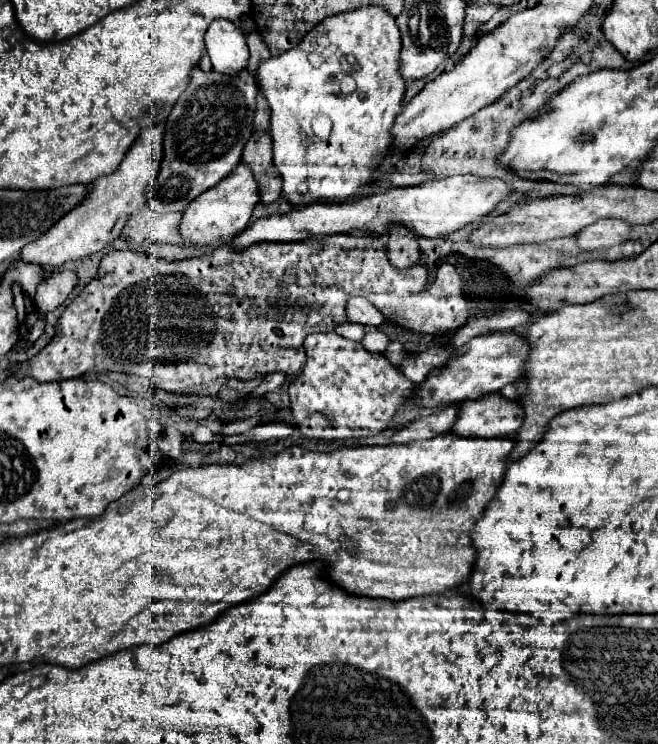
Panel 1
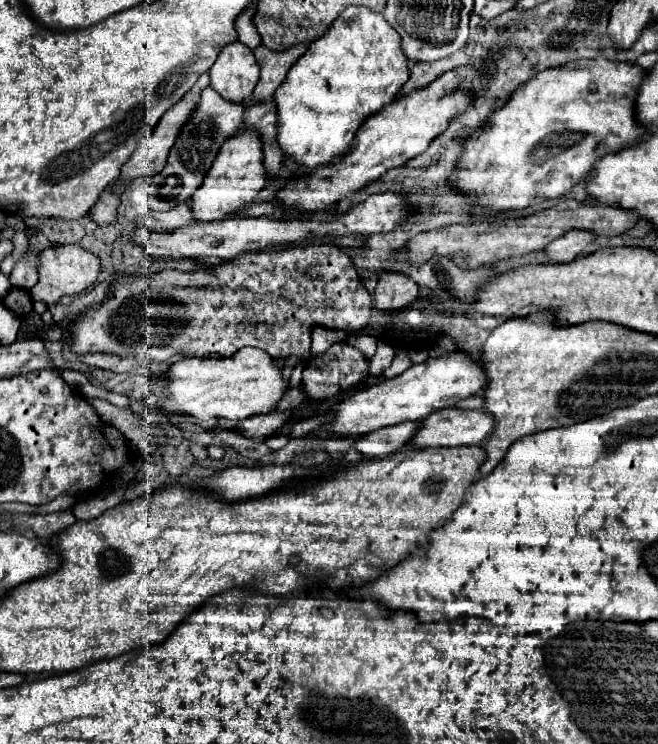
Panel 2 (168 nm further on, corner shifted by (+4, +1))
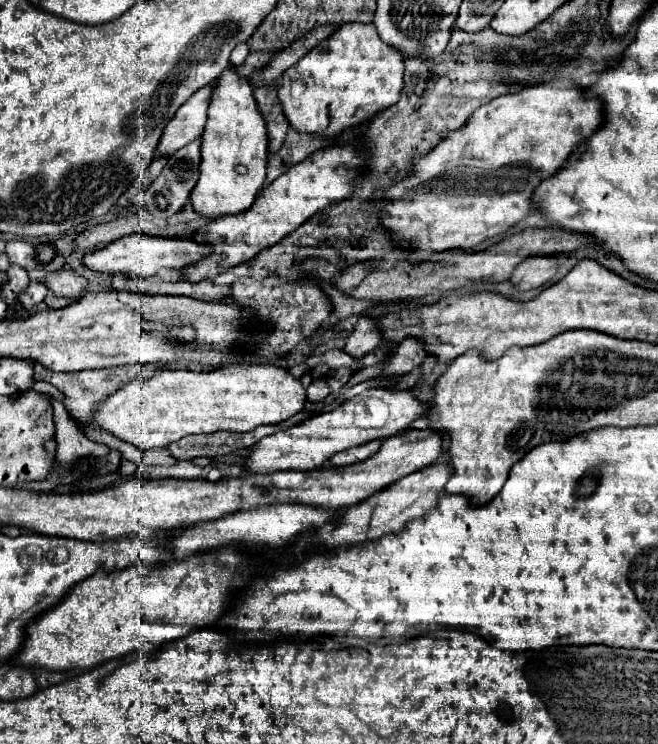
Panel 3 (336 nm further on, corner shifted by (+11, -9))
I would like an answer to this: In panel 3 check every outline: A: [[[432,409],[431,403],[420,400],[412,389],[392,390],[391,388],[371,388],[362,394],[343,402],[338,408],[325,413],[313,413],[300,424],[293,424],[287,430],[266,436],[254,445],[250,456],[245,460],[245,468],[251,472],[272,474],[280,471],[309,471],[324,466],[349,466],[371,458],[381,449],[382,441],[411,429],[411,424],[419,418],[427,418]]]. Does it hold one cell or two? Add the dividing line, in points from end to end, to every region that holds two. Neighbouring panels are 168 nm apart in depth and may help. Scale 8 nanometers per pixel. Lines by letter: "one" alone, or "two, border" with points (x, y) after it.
A: two, border (382, 440), (373, 439), (355, 447), (337, 451), (327, 461), (328, 463)

